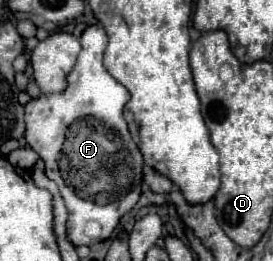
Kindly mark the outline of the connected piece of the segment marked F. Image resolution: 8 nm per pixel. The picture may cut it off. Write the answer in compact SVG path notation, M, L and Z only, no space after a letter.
M91 25L81 35L81 53L73 71L67 77L67 89L61 93L39 95L25 105L25 139L27 145L37 151L45 161L45 175L57 183L59 193L67 205L67 237L73 245L89 245L93 239L85 235L85 225L89 221L103 223L105 239L111 237L119 219L139 201L143 187L143 157L135 141L131 139L127 121L123 119L123 105L129 99L129 93L119 85L103 67L103 53L107 49L107 35L101 25Z

